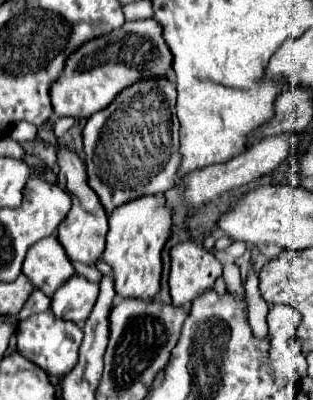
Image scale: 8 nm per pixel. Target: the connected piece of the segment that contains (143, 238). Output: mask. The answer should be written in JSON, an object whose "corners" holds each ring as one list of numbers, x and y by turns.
{"corners":[[141,196,131,204,123,204,109,214,109,234,107,234,107,248,103,252,103,260,113,268,115,278,115,292,123,298,153,298,159,292,161,280,161,252,171,236,173,230,173,212,163,204,163,196]]}

